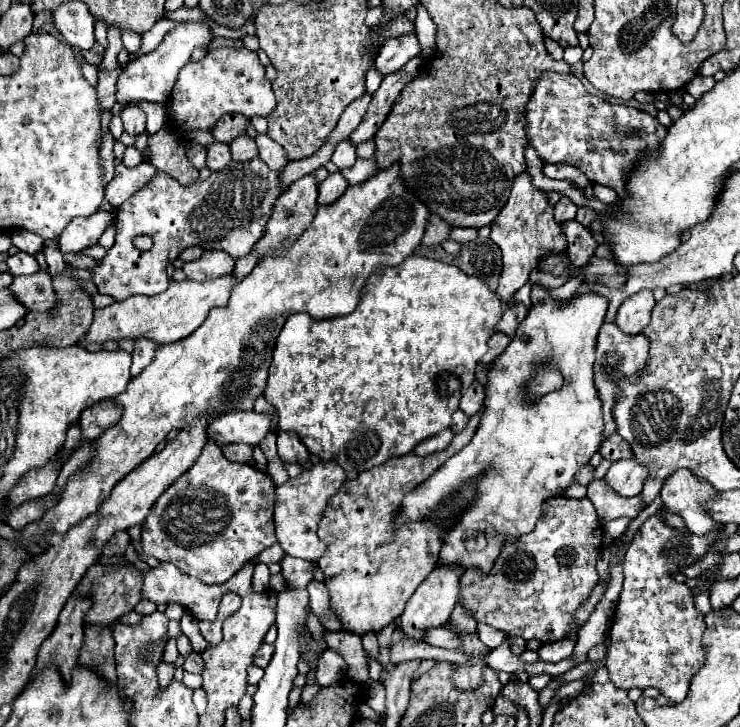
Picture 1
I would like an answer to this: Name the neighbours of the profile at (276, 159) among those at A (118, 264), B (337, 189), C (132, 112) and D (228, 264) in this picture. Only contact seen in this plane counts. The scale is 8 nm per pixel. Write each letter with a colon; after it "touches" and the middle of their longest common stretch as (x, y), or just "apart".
A: touches (266, 164)
B: apart
C: apart
D: apart

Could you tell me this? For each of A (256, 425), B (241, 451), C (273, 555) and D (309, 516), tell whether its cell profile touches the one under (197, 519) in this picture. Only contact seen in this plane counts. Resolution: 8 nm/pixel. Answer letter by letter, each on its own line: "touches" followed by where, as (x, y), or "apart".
A: touches (215, 443)
B: touches (232, 460)
C: touches (264, 549)
D: touches (273, 515)

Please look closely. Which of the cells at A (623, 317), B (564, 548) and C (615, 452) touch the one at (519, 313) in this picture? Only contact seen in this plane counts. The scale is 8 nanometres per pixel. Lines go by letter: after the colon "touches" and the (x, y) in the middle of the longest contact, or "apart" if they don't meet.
A: apart
B: apart
C: apart

